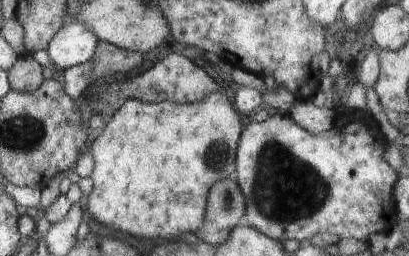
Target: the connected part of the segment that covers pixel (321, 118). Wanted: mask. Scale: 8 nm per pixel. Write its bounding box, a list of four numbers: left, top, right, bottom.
[288,99,338,135]

